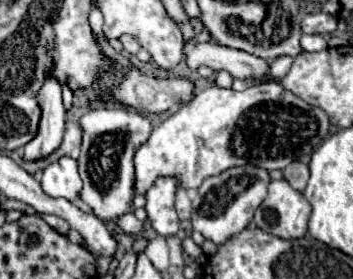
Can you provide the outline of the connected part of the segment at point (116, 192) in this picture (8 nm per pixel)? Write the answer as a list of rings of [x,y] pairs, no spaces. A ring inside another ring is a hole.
[[[105,108],[91,110],[81,118],[83,128],[83,144],[79,156],[79,174],[83,180],[81,200],[105,222],[117,220],[121,214],[131,210],[131,200],[135,192],[131,192],[133,184],[133,154],[139,144],[147,140],[151,134],[151,122],[147,116],[137,114],[131,108]]]

